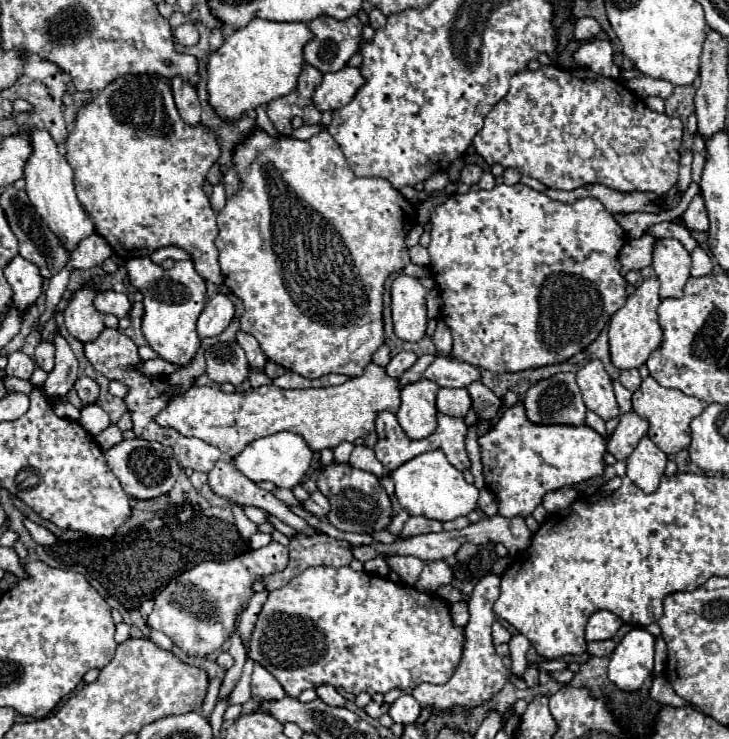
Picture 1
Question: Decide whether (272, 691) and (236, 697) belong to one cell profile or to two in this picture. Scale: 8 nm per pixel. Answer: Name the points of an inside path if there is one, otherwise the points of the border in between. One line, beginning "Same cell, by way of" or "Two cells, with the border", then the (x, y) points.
Two cells, with the border (252, 698), (250, 684), (253, 667), (256, 665), (256, 663)

